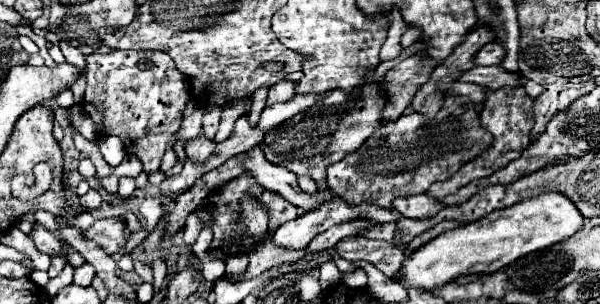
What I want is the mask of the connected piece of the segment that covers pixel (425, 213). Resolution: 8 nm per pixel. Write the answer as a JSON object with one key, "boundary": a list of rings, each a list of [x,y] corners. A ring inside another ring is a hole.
{"boundary":[[[425,193],[417,195],[417,197],[401,197],[401,199],[393,199],[391,207],[395,211],[399,211],[403,217],[409,219],[427,219],[439,213],[439,209],[443,207],[441,203],[433,201],[431,197],[427,197]]]}

